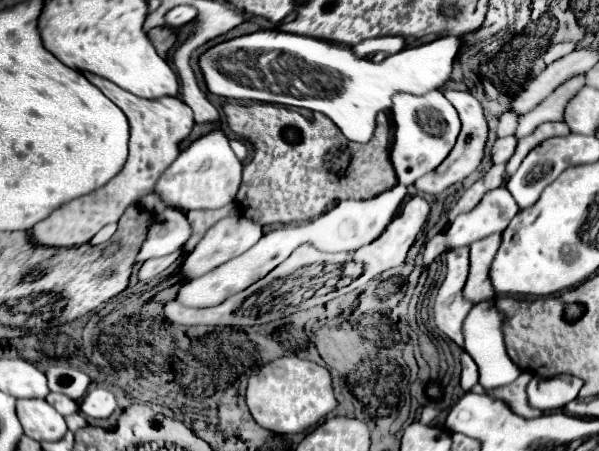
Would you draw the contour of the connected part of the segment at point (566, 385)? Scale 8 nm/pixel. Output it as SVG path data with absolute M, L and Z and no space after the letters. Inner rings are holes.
M568 374L554 378L532 376L526 388L528 404L538 410L560 410L568 402L576 400L580 388L582 382L576 376L568 376Z

